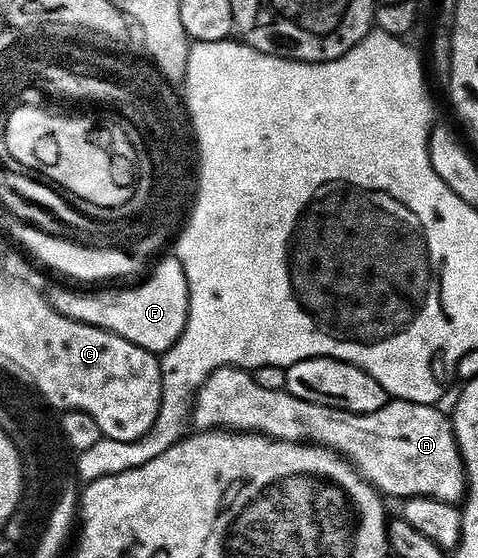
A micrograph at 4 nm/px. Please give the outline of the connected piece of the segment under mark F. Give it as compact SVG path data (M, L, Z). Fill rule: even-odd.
M168 255L164 257L156 265L156 270L145 279L141 285L136 285L133 289L104 289L108 287L100 287L97 293L83 293L80 289L67 289L64 285L52 285L49 289L46 289L46 296L51 305L58 310L62 315L66 315L70 319L74 319L78 323L86 323L87 325L93 325L99 329L105 329L110 331L114 335L118 335L122 339L126 339L130 343L134 343L138 347L142 347L146 351L155 353L157 355L162 355L166 350L177 341L178 338L182 335L182 331L186 327L186 315L188 314L188 284L186 283L186 275L182 271L182 263L174 255Z

